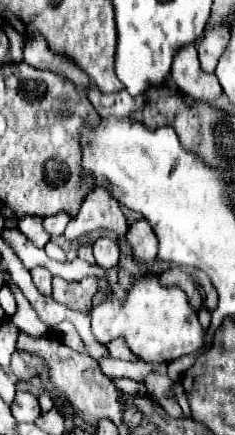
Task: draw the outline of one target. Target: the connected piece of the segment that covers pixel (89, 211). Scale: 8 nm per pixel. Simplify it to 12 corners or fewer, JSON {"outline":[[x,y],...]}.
{"outline":[[105,187],[89,193],[63,237],[73,241],[99,227],[121,237],[127,220]]}

